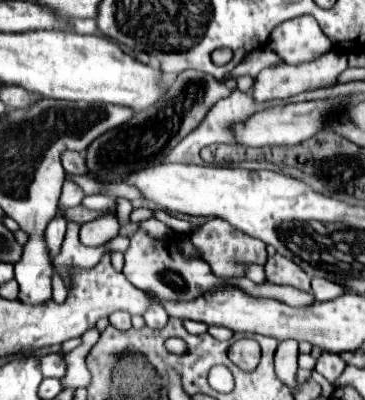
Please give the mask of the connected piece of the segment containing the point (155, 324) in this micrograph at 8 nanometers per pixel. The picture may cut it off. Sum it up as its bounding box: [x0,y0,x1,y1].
[143,292,169,328]

